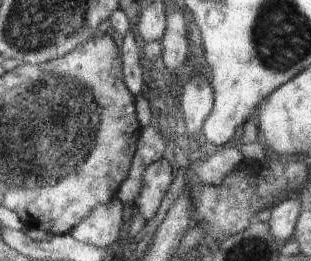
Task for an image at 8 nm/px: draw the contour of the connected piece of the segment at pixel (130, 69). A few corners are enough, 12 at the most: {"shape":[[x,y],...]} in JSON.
{"shape":[[134,29],[124,34],[121,48],[126,88],[138,96],[142,90],[141,49]]}

